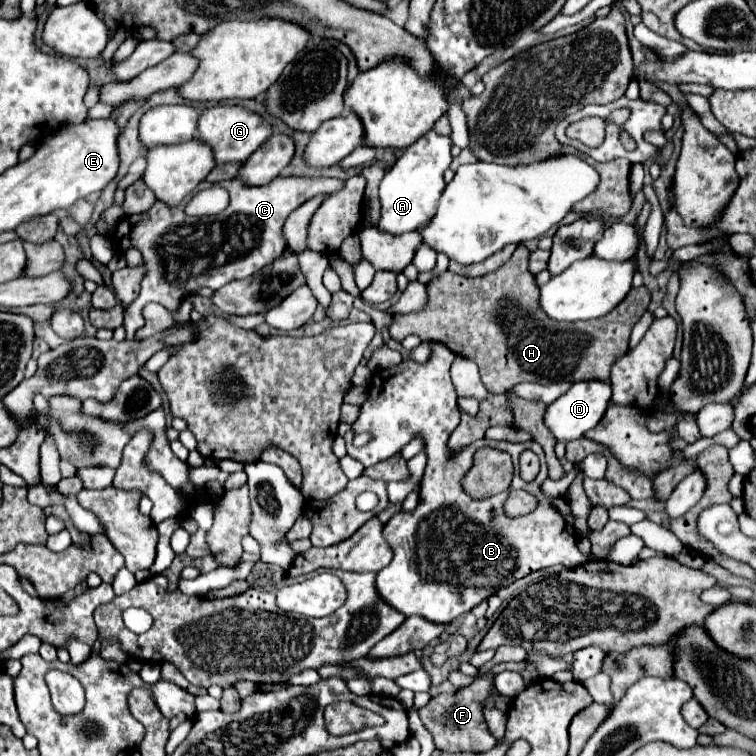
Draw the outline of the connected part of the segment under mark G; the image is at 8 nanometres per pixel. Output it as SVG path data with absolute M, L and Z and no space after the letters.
M216 105L216 107L206 109L198 117L196 139L204 141L206 145L212 147L216 165L224 165L224 163L244 163L244 159L248 159L248 155L252 155L270 137L270 133L272 133L270 125L256 113L252 113L244 107Z

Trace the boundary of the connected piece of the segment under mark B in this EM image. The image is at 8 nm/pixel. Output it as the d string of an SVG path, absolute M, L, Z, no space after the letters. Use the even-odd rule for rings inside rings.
M432 343L434 351L432 351L432 359L428 361L428 365L416 365L416 363L408 363L402 361L396 367L384 369L384 371L376 371L372 375L372 383L368 387L370 397L368 401L360 407L360 415L358 419L352 423L352 429L344 435L346 439L346 449L348 455L358 459L364 467L376 465L380 461L386 460L391 456L400 453L402 447L418 433L422 435L424 443L426 443L426 453L428 453L428 465L420 483L420 503L412 513L396 513L386 525L384 525L384 539L390 545L390 549L394 551L392 561L376 573L376 589L378 595L396 611L400 611L406 617L412 615L420 615L432 623L452 623L454 619L466 615L474 605L478 605L480 601L484 601L486 597L490 597L492 593L496 593L498 589L510 585L512 581L538 571L538 569L546 569L552 565L564 565L564 567L578 567L584 561L588 561L586 555L582 555L576 547L578 535L574 531L574 519L570 515L570 507L568 503L560 497L560 499L546 499L540 493L540 483L548 477L546 473L546 461L544 461L544 451L540 445L536 445L534 441L528 443L500 443L500 441L476 441L468 447L464 447L460 453L456 453L454 457L448 451L448 437L450 433L458 427L460 423L460 409L456 405L456 391L454 385L450 381L450 365L454 361L454 353L444 347L442 343ZM360 433L370 433L372 439L364 445L364 447L354 447L352 439ZM480 447L494 447L500 451L510 453L512 463L514 463L514 479L510 483L510 487L498 495L492 495L488 499L470 499L468 493L462 489L462 479L468 473L468 469L472 467L472 455L476 453L476 449ZM526 449L532 449L538 457L540 457L540 473L534 481L526 483L522 481L520 473L518 473L518 455ZM514 489L524 489L528 493L532 493L538 499L538 507L522 517L508 517L504 513L504 501L506 501L506 493L514 491ZM490 511L496 511L496 517L490 517Z

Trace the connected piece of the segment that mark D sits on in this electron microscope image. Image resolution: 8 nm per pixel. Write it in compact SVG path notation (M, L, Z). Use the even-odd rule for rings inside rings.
M580 381L574 383L562 397L558 397L554 403L548 405L546 415L544 415L544 423L550 429L550 433L556 437L556 441L576 441L580 437L584 437L586 431L590 431L592 427L598 425L598 421L602 419L608 401L612 395L612 387L610 383L604 381Z

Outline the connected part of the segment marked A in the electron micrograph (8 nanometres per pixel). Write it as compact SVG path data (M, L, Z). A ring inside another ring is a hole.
M434 131L422 135L416 143L412 143L402 157L394 163L394 167L384 175L380 183L380 203L382 215L378 221L378 229L390 235L402 235L406 231L416 231L422 223L430 221L438 207L440 191L444 189L444 171L450 167L450 137L442 137Z

